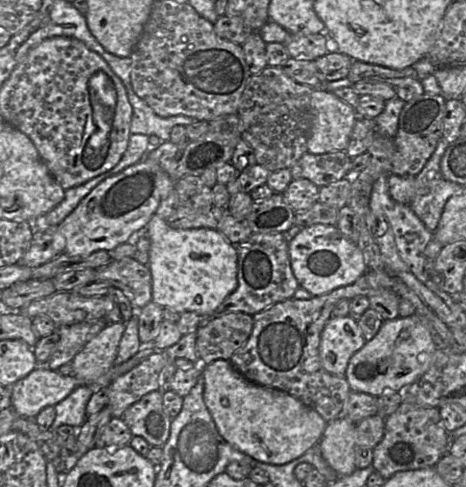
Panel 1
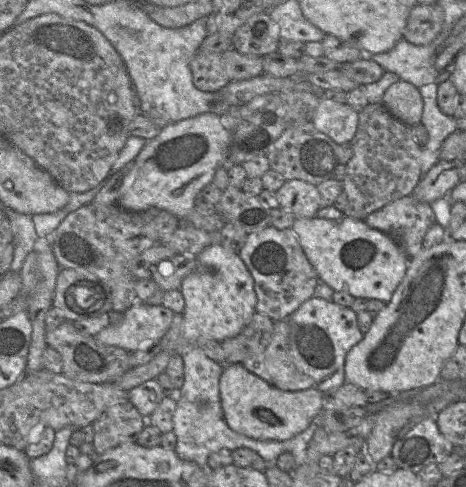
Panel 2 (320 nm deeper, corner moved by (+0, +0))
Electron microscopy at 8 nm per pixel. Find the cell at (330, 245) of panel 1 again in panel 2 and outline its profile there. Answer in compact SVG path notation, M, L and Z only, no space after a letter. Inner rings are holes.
M348 216L333 220L304 218L296 219L290 229L297 236L319 279L335 292L388 303L405 276L409 258L390 237L369 227L363 220Z

